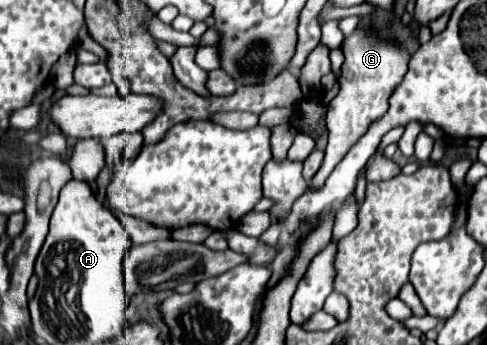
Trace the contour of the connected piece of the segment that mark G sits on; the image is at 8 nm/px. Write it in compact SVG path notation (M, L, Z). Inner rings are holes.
M362 25L356 27L356 31L344 39L342 43L344 53L344 65L340 73L340 91L330 101L328 113L326 113L326 127L328 127L328 147L326 157L316 173L312 187L322 187L330 171L342 161L346 151L368 131L370 123L382 115L388 107L390 91L402 81L402 75L408 71L410 53L402 47L398 39L382 37L374 25Z

